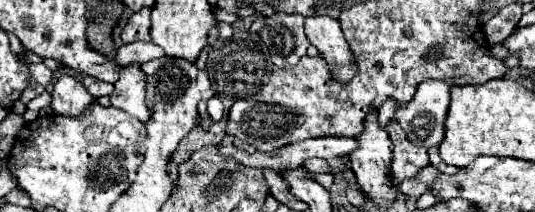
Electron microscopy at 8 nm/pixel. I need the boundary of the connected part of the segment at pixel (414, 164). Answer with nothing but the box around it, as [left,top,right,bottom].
[385,119,429,187]

